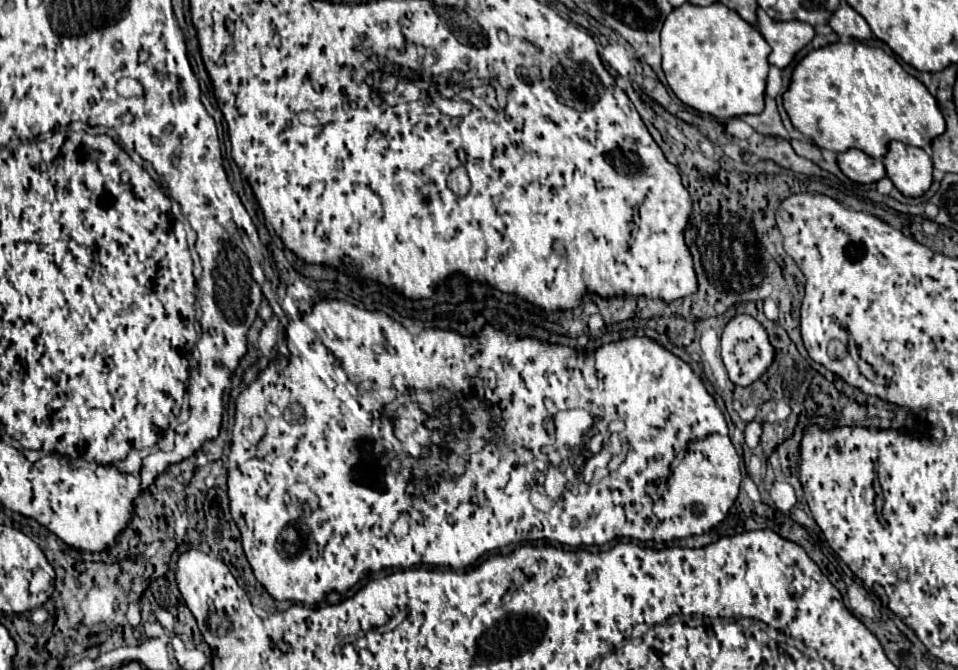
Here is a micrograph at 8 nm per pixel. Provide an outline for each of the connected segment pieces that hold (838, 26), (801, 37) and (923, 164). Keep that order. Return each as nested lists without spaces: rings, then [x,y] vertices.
[[[841,4],[841,8],[833,14],[829,26],[845,38],[857,38],[857,40],[869,40],[871,38],[871,28],[867,24],[867,20],[855,12],[849,4]]]
[[[757,8],[757,30],[771,46],[771,54],[767,60],[777,68],[789,66],[793,56],[815,36],[813,26],[797,20],[773,22],[761,8]]]
[[[889,142],[889,150],[883,158],[887,176],[903,196],[923,196],[933,180],[933,162],[923,148],[907,146],[901,142]]]

